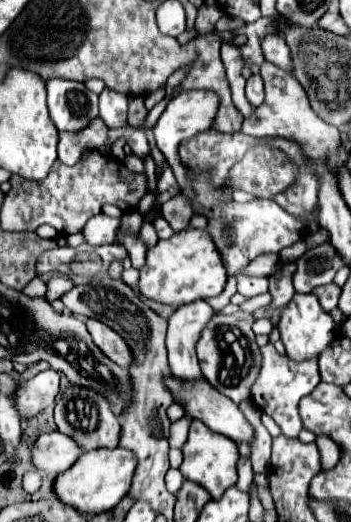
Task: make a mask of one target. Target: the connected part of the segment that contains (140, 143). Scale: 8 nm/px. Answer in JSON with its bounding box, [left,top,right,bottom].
[118,124,151,159]

